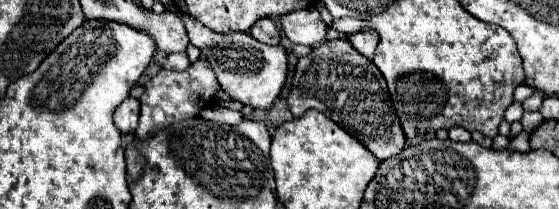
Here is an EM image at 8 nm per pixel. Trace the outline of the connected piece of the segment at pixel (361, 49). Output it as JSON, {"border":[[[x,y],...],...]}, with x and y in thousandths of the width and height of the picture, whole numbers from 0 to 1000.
{"border":[[[649,134],[642,153],[631,153],[631,172],[624,172],[624,201],[631,211],[631,230],[642,258],[653,258],[664,287],[667,278],[667,249],[674,230],[678,172],[674,172],[674,153],[667,134]]]}

